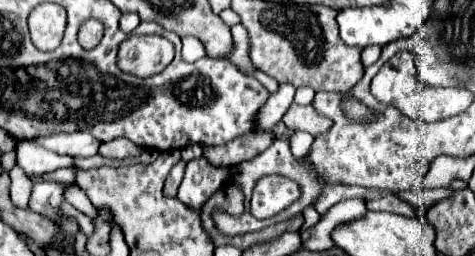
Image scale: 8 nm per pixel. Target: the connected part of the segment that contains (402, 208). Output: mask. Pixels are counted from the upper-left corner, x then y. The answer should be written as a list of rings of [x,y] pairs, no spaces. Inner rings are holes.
[[[386,195],[382,199],[376,199],[376,201],[368,201],[366,203],[368,209],[372,211],[390,211],[390,213],[398,213],[398,215],[404,215],[404,217],[414,217],[414,207],[394,195]]]

